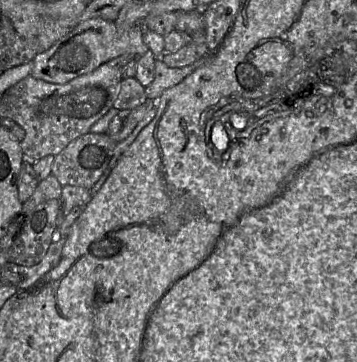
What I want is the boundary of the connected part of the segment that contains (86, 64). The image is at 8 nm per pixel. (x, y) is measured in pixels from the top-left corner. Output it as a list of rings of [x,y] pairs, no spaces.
[[[100,17],[88,19],[79,23],[50,49],[36,55],[31,76],[50,83],[66,84],[123,54],[134,55],[137,59],[150,51],[143,41],[144,32],[142,25],[134,25],[129,30],[118,30],[113,21]]]

